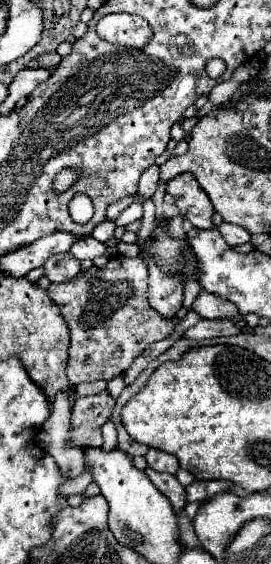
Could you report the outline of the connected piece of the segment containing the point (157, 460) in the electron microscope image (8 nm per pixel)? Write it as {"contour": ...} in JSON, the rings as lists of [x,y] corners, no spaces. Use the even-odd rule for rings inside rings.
{"contour":[[[149,448],[149,452],[145,454],[147,458],[147,464],[157,470],[157,472],[169,472],[169,474],[175,474],[179,470],[179,462],[173,454],[169,452],[163,452],[163,450],[153,450]]]}

